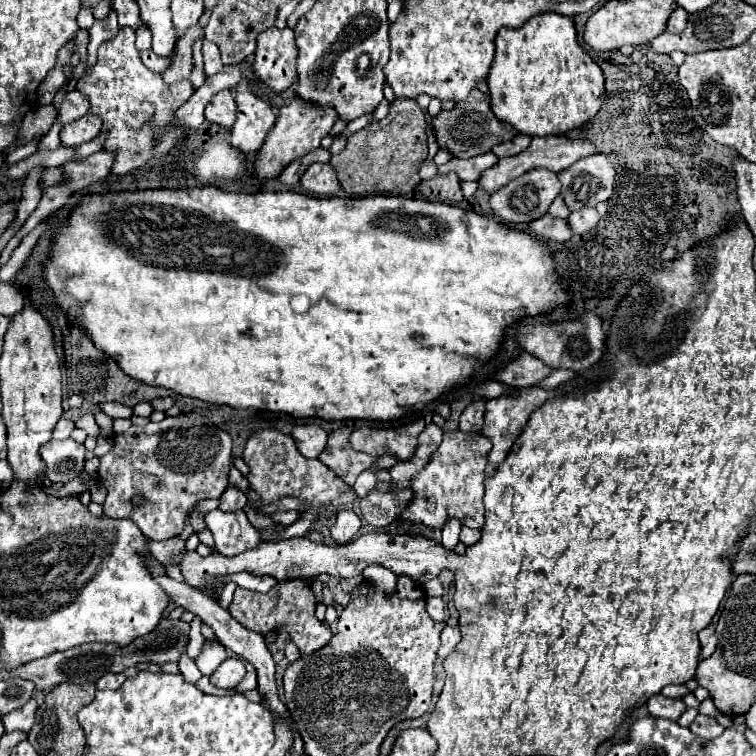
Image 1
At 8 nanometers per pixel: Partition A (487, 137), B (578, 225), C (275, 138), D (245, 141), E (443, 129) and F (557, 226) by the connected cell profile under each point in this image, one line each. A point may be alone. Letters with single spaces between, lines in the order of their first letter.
A E
B
C
D
F

